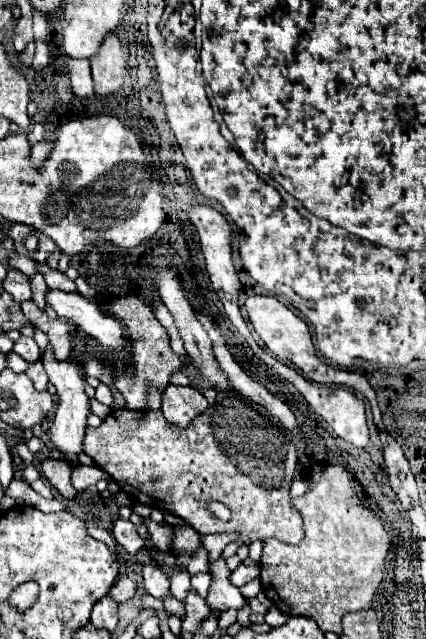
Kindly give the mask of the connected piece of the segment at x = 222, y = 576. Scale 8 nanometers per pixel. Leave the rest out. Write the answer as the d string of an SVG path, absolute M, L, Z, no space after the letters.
M218 557L216 561L208 563L208 573L212 577L208 597L206 597L206 603L210 605L210 609L212 611L226 611L230 607L240 609L244 605L244 597L240 589L230 583L232 571L226 567L224 557Z

